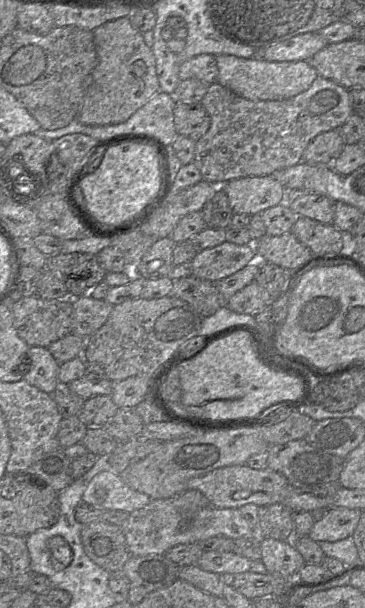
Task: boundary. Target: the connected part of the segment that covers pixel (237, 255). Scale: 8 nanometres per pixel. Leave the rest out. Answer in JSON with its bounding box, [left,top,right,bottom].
[191,241,256,283]

